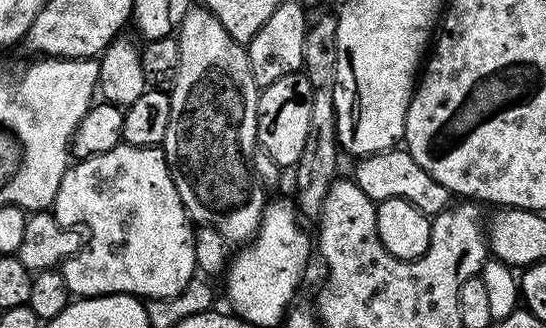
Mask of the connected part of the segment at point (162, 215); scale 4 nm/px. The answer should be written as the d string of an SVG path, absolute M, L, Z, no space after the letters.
M120 143L115 148L102 153L100 157L76 160L74 164L67 168L65 175L61 179L61 183L57 187L53 212L59 225L64 225L64 227L72 231L83 229L84 235L87 236L87 242L84 245L82 242L81 248L72 253L61 265L61 272L65 283L69 287L69 291L76 298L108 297L111 293L129 293L131 296L140 299L171 297L181 292L190 283L191 278L196 276L197 268L194 259L195 229L193 228L191 218L188 217L185 207L181 203L181 195L177 195L177 187L171 178L171 172L167 166L167 161L163 157L162 148L138 149L132 145Z

